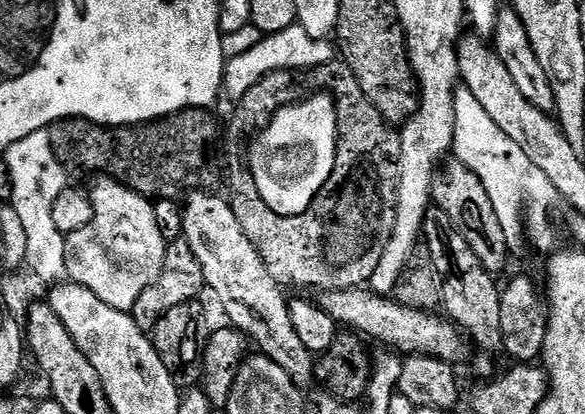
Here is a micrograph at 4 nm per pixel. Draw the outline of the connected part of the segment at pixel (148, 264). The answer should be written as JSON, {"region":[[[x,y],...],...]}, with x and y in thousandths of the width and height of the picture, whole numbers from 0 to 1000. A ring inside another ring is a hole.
{"region":[[[168,428],[150,461],[159,529],[149,551],[121,560],[111,577],[111,657],[116,679],[162,705],[176,734],[226,751],[231,725],[272,667],[282,635],[282,572],[265,541],[262,488],[232,469],[195,430]]]}

